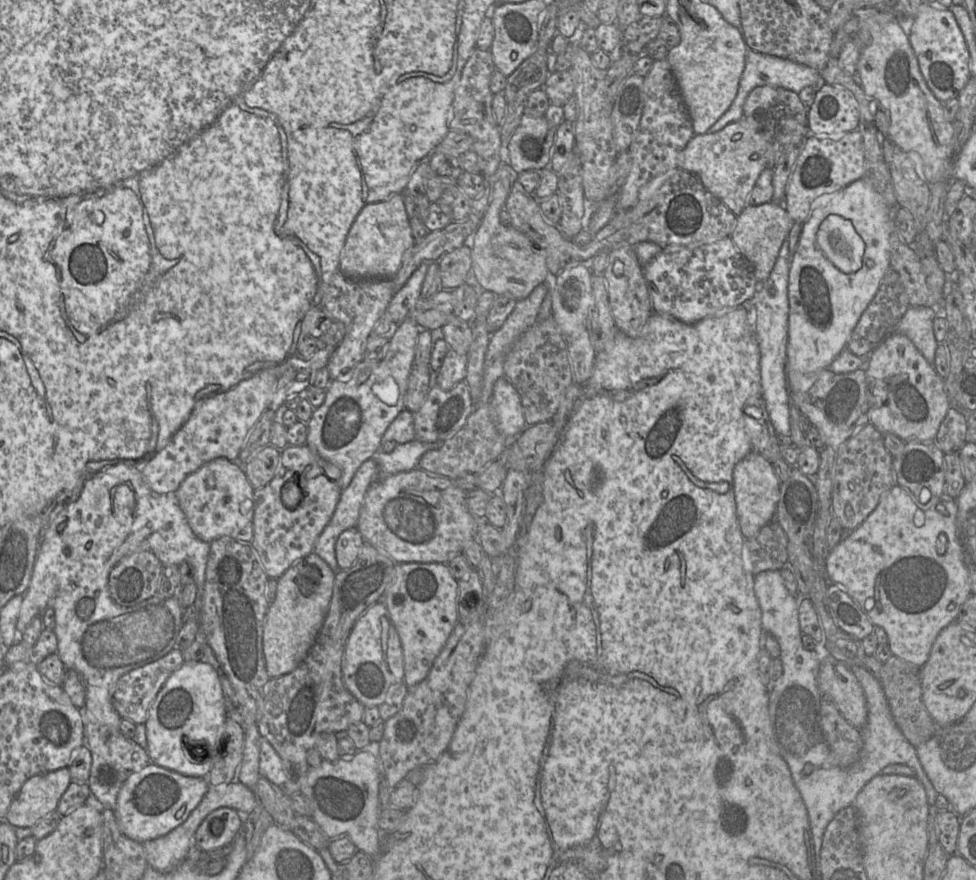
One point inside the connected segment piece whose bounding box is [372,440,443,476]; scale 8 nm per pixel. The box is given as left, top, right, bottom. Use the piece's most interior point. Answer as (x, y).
(405, 457)

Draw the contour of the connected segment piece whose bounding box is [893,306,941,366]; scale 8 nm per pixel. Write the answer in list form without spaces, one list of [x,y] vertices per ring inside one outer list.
[[[910,306],[893,332],[904,334],[934,366],[935,352],[939,344],[933,332],[933,320],[941,313],[936,308]]]

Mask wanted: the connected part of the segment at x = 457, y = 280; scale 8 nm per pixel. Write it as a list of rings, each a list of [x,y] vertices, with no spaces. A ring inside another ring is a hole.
[[[464,245],[443,255],[438,261],[442,289],[452,290],[460,287],[472,269],[471,249]]]

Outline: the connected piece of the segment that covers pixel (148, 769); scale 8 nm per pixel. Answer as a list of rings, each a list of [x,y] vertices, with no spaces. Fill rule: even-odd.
[[[150,763],[139,772],[129,773],[122,785],[114,814],[121,832],[139,843],[159,838],[181,825],[209,789],[205,778],[188,777]]]

